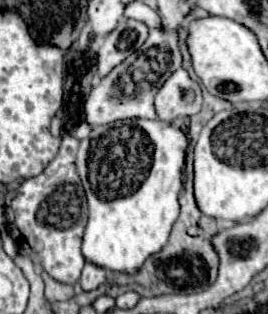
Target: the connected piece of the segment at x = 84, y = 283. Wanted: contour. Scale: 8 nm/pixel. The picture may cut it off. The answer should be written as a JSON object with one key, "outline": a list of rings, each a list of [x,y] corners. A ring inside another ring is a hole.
{"outline":[[[87,264],[85,268],[83,268],[83,274],[81,274],[81,280],[79,280],[79,284],[81,284],[81,288],[85,290],[85,292],[91,292],[91,290],[97,290],[101,284],[105,284],[107,282],[107,272],[103,270],[103,268],[97,268],[97,266],[93,266],[93,264]]]}

